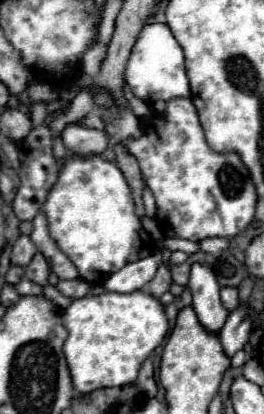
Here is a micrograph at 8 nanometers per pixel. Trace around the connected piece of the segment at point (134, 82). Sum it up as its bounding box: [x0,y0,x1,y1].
[125,23,191,105]

